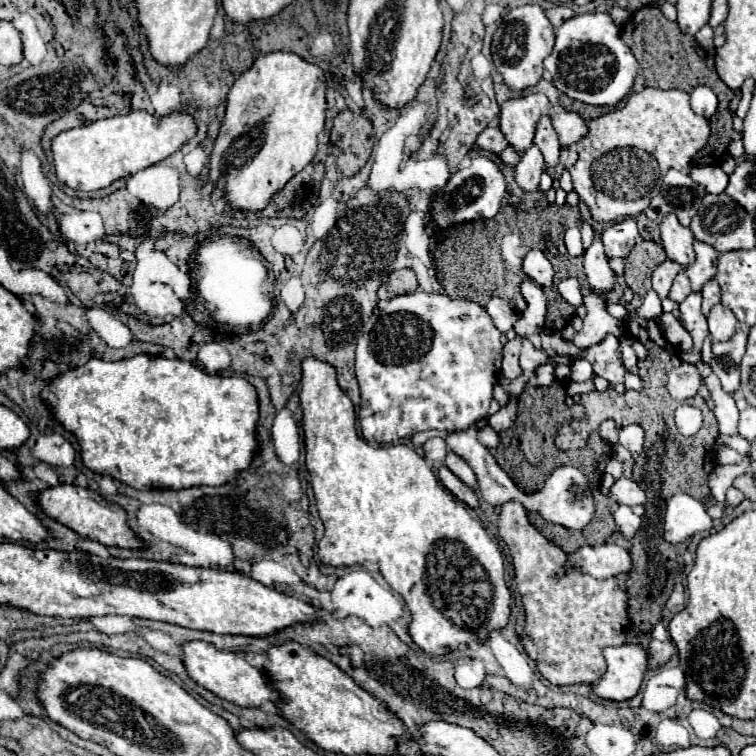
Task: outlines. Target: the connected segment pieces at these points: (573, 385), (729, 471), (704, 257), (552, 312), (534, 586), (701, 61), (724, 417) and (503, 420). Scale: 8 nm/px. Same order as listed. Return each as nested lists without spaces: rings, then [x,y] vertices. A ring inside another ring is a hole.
[[[592,375],[592,378],[588,379],[588,382],[568,382],[568,386],[566,386],[568,396],[592,391],[595,388],[593,379],[594,375]]]
[[[744,460],[742,464],[736,464],[736,466],[722,466],[722,468],[716,468],[710,476],[710,490],[712,490],[712,496],[716,500],[716,504],[720,508],[726,508],[726,490],[732,486],[734,478],[740,476],[740,474],[752,474],[752,468],[750,468],[750,462]]]
[[[698,240],[694,242],[694,250],[696,250],[696,262],[686,268],[686,274],[692,282],[692,292],[700,292],[708,280],[716,278],[718,252],[710,244],[704,244]]]
[[[552,284],[552,288],[546,288],[546,298],[548,298],[548,310],[546,310],[546,330],[562,330],[570,318],[574,316],[574,306],[566,304],[560,294],[556,292],[556,284]]]
[[[506,502],[502,506],[502,512],[498,516],[498,532],[500,538],[508,544],[512,564],[516,570],[516,584],[518,592],[522,594],[522,604],[526,612],[526,626],[524,626],[524,638],[522,644],[528,652],[528,656],[538,664],[540,674],[558,686],[568,684],[594,684],[604,676],[606,660],[602,656],[602,650],[606,646],[620,646],[626,640],[626,634],[630,630],[630,618],[626,612],[628,596],[618,586],[616,578],[596,580],[592,576],[584,574],[568,574],[558,578],[558,572],[562,570],[566,562],[566,554],[554,546],[550,540],[546,540],[526,518],[526,510],[520,502]]]
[[[648,4],[636,10],[632,18],[624,24],[622,38],[632,40],[632,54],[640,64],[634,92],[644,90],[646,86],[654,86],[662,90],[678,88],[684,92],[692,92],[694,86],[706,84],[706,76],[716,76],[712,56],[706,50],[702,50],[692,36],[682,34],[674,22],[666,20],[658,6]]]
[[[698,360],[696,364],[700,376],[702,376],[702,382],[706,384],[714,404],[716,404],[716,410],[714,410],[714,416],[718,420],[718,428],[720,428],[720,434],[724,436],[736,436],[736,424],[738,424],[738,408],[736,408],[736,402],[732,396],[728,396],[722,386],[720,386],[720,380],[718,376],[712,372],[712,368],[702,360]]]
[[[510,400],[506,408],[500,408],[494,416],[488,418],[488,424],[494,428],[496,434],[508,430],[516,418],[516,400]]]

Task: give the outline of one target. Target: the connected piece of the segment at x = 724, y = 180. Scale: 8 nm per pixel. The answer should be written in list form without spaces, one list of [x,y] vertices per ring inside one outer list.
[[[694,166],[690,178],[710,194],[722,194],[728,186],[728,176],[720,166]]]

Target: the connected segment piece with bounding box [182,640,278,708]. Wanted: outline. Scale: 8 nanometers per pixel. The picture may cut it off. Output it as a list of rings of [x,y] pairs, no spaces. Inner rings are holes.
[[[204,640],[186,642],[182,646],[182,650],[184,650],[182,662],[186,666],[188,676],[194,682],[198,682],[200,686],[204,686],[206,690],[210,690],[212,694],[220,696],[222,700],[234,702],[238,706],[252,706],[252,708],[258,708],[264,700],[270,700],[270,702],[278,700],[278,692],[270,686],[270,682],[264,678],[264,674],[258,668],[254,668],[252,664],[248,664],[242,658],[242,654],[220,650],[214,644],[204,642]]]

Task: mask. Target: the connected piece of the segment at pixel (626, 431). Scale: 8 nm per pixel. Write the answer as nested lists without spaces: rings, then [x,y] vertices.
[[[636,424],[620,428],[620,444],[626,450],[630,450],[632,454],[640,454],[642,444],[644,444],[644,430],[640,426],[636,426]]]

